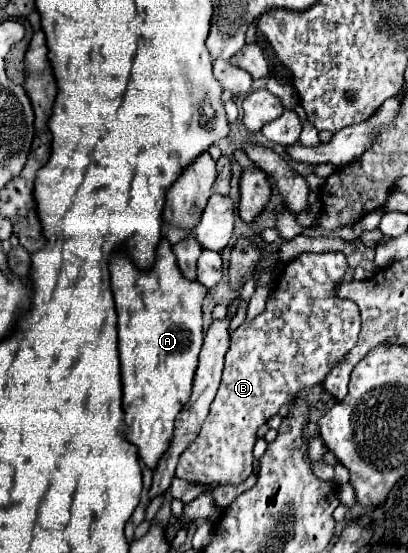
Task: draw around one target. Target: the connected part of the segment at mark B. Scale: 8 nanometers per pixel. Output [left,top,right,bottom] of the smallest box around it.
[179,252,361,486]

